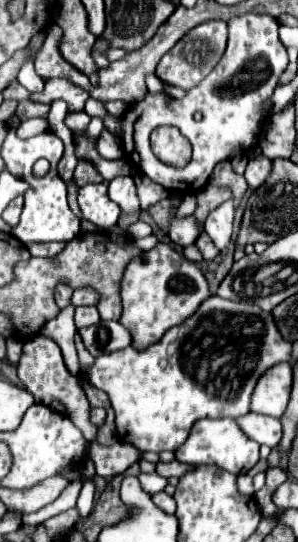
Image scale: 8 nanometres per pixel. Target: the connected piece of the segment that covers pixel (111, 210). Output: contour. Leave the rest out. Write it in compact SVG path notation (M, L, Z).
M106 184L82 186L78 194L78 204L84 220L94 222L102 230L116 226L120 216L120 206L108 198Z

